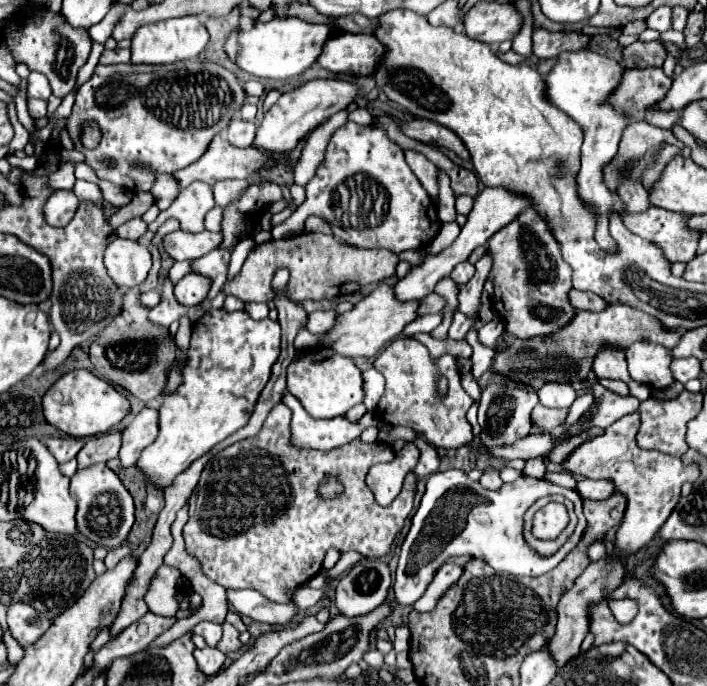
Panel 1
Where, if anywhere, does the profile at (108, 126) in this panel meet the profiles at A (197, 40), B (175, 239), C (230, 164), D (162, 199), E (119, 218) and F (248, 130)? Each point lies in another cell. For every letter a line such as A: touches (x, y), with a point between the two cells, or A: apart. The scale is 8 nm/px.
A: touches (164, 64)
B: apart
C: touches (200, 157)
D: touches (158, 175)
E: touches (141, 191)
F: touches (230, 123)

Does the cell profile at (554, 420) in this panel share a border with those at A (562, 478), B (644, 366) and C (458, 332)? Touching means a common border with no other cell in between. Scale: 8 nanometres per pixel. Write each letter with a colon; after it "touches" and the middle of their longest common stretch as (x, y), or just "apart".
A: apart
B: apart
C: apart

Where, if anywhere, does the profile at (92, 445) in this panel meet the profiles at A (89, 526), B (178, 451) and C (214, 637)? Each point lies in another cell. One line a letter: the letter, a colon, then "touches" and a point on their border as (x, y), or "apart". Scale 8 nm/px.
A: touches (91, 464)
B: apart
C: apart

